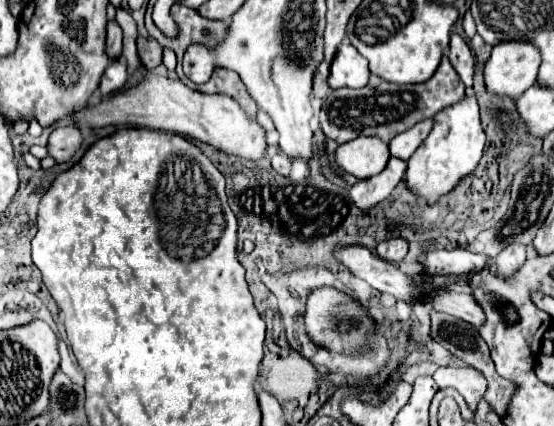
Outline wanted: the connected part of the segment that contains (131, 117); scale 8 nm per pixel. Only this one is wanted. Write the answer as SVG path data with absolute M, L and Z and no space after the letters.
M146 70L144 80L128 90L120 90L102 98L100 104L88 104L78 112L70 112L72 122L78 128L100 128L100 126L140 126L140 128L156 128L166 132L184 134L196 138L200 142L212 144L228 154L258 160L266 150L266 136L262 126L256 120L248 120L244 110L230 96L224 94L202 94L198 90L188 88L180 80L170 80L166 76L158 76L152 70Z

